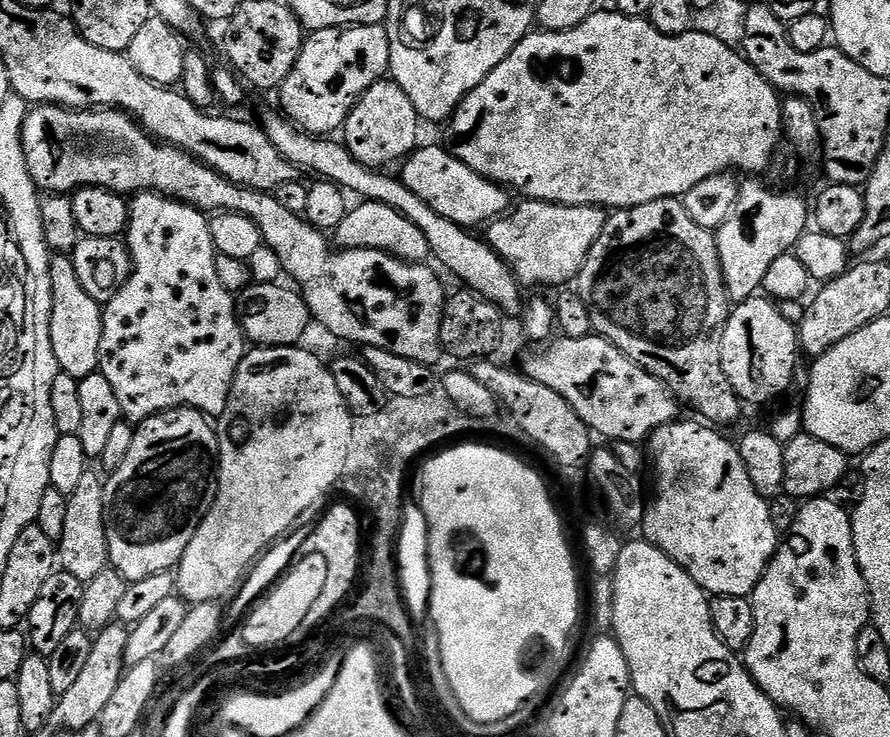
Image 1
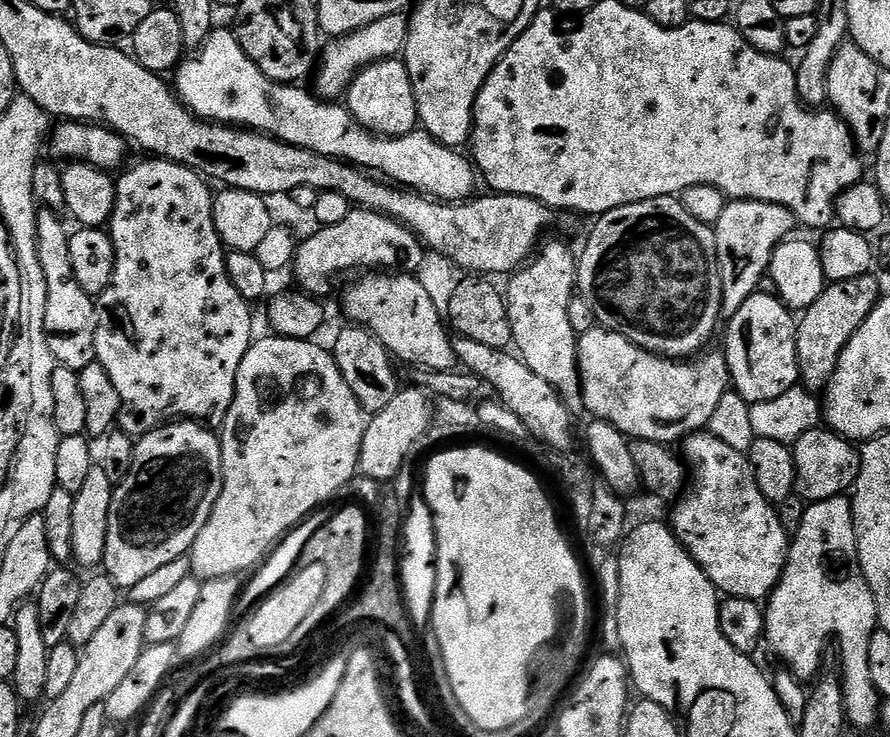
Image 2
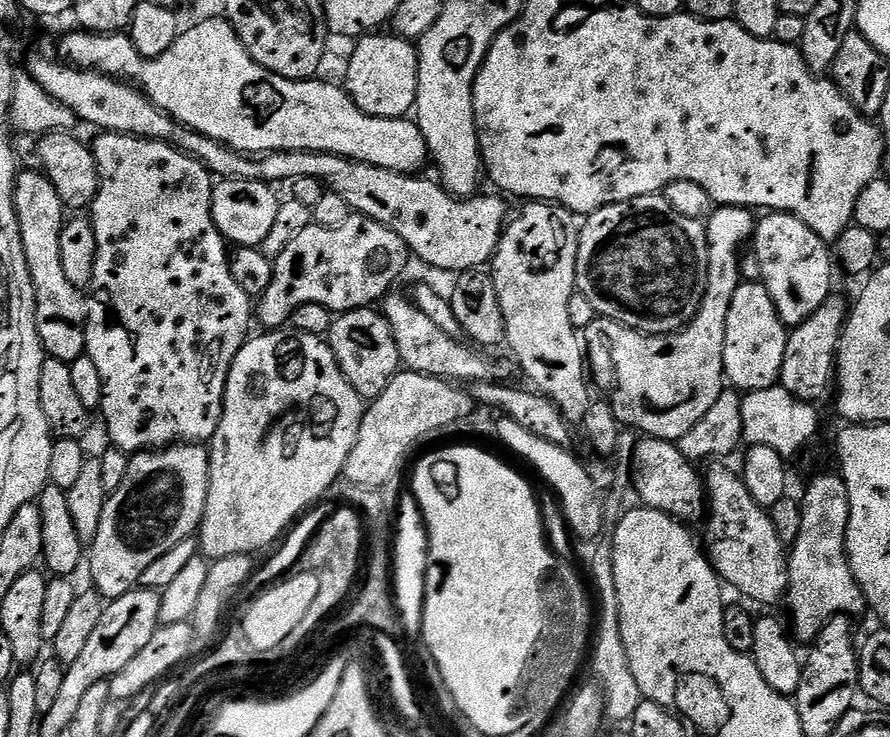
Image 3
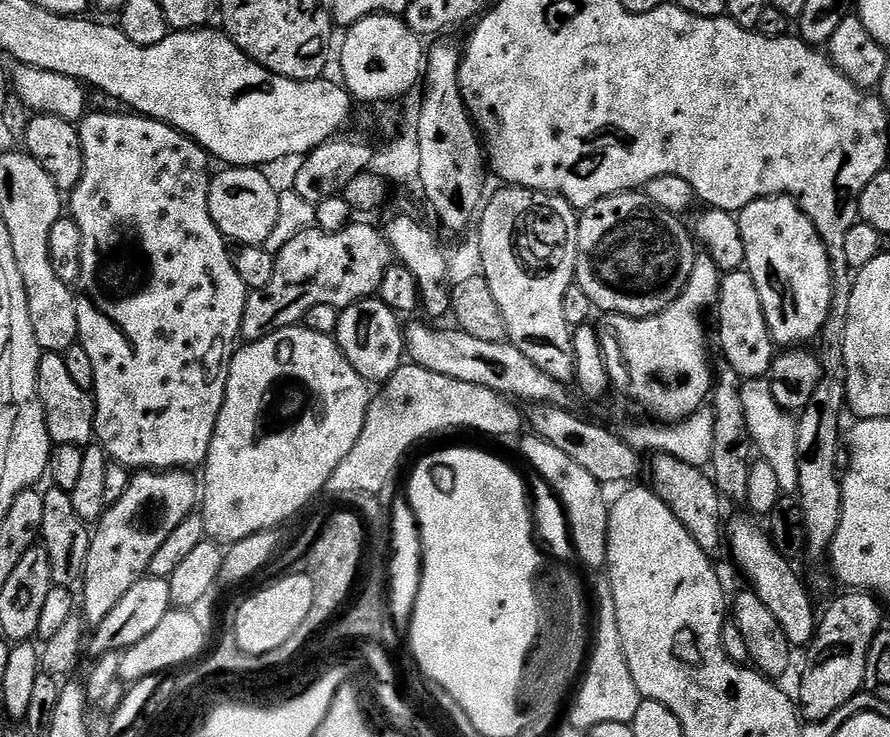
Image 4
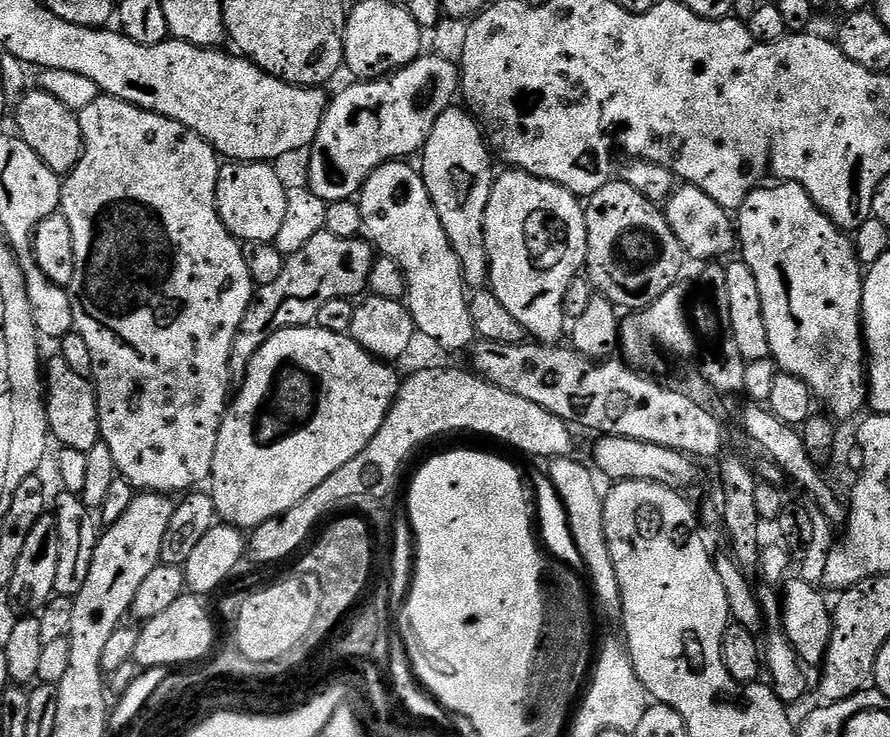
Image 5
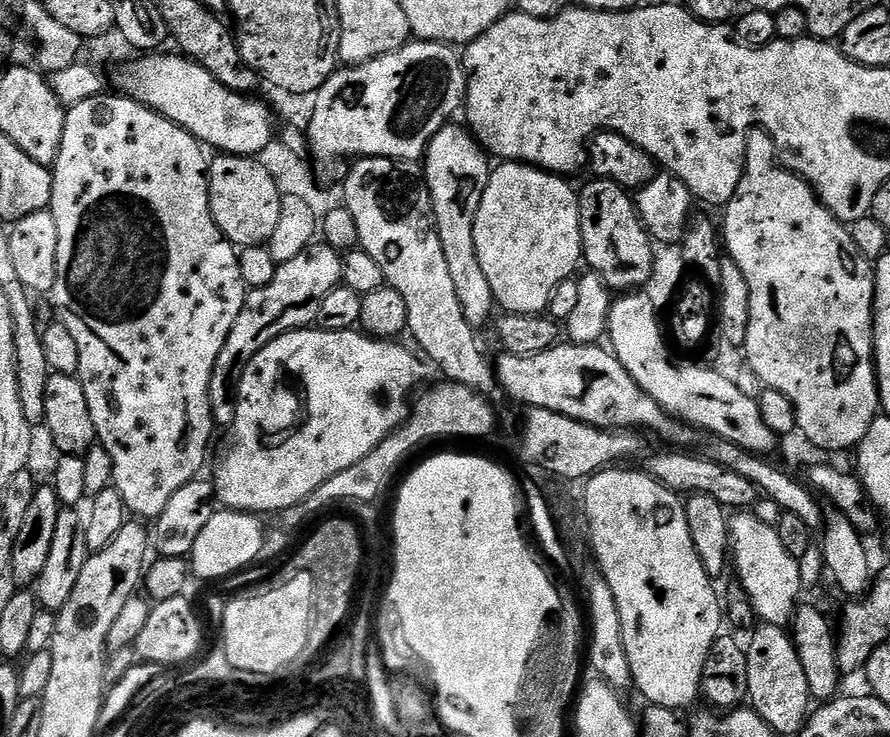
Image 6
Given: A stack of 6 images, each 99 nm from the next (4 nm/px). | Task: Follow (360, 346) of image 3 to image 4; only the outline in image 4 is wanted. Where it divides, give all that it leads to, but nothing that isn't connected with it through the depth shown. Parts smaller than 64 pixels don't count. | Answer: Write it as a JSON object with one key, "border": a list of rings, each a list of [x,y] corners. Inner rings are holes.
{"border":[[[369,298],[366,300],[359,300],[357,304],[351,304],[350,307],[343,309],[340,314],[340,321],[338,322],[338,326],[336,327],[336,331],[334,333],[334,339],[337,344],[337,346],[342,350],[342,354],[347,358],[347,360],[350,362],[352,366],[356,370],[358,370],[358,374],[360,377],[362,377],[364,380],[367,380],[370,384],[383,384],[384,382],[388,381],[389,378],[393,376],[394,373],[397,372],[397,370],[401,367],[401,365],[404,363],[406,358],[406,328],[405,325],[402,323],[400,325],[401,317],[390,308],[390,306],[386,306],[383,304],[382,301],[380,301],[379,298]]]}

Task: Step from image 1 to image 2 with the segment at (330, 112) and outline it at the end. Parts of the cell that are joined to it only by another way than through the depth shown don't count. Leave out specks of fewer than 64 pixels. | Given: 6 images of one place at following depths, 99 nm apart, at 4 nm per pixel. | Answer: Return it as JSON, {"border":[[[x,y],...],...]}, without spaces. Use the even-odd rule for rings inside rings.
{"border":[[[395,12],[386,14],[386,18],[378,18],[378,22],[370,22],[370,26],[351,32],[349,36],[329,39],[323,45],[318,57],[318,67],[314,72],[315,95],[325,102],[339,101],[352,85],[352,78],[356,73],[374,62],[397,59],[408,41],[408,22],[409,17],[404,12]]]}

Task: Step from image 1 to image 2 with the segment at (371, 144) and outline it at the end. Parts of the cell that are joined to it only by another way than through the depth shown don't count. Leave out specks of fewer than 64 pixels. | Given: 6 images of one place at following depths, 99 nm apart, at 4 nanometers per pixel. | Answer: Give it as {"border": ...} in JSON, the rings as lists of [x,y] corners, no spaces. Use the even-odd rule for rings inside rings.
{"border":[[[400,58],[374,62],[356,73],[352,78],[352,85],[349,86],[346,93],[346,107],[350,115],[360,123],[361,127],[376,133],[377,136],[405,136],[417,131],[418,128],[414,86],[410,82],[408,67],[404,64],[403,59]]]}

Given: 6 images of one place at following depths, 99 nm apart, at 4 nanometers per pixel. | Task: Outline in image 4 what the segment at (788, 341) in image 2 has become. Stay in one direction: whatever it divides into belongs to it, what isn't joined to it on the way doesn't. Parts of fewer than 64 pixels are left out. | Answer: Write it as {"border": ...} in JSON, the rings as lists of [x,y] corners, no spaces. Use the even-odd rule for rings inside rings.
{"border":[[[747,270],[723,273],[718,301],[719,312],[720,348],[724,351],[723,359],[745,381],[767,377],[776,361],[778,345],[772,339],[772,332],[768,328],[762,298],[758,298],[758,286],[754,286],[754,278]]]}

